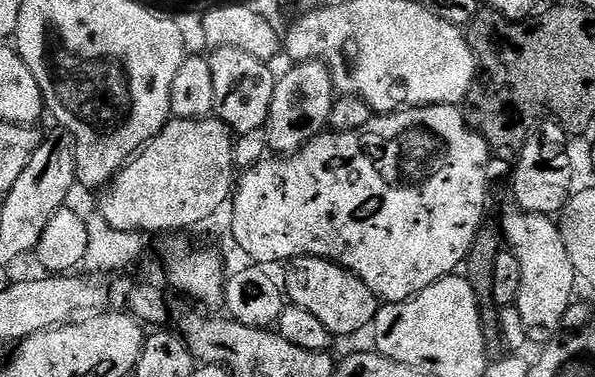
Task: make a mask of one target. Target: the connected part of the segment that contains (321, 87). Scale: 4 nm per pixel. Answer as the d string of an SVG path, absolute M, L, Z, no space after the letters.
M304 60L291 66L284 76L280 75L273 90L273 106L267 119L267 146L272 153L290 154L299 151L308 140L320 135L327 128L329 114L333 110L337 93L331 83L331 71L326 64L317 60Z

